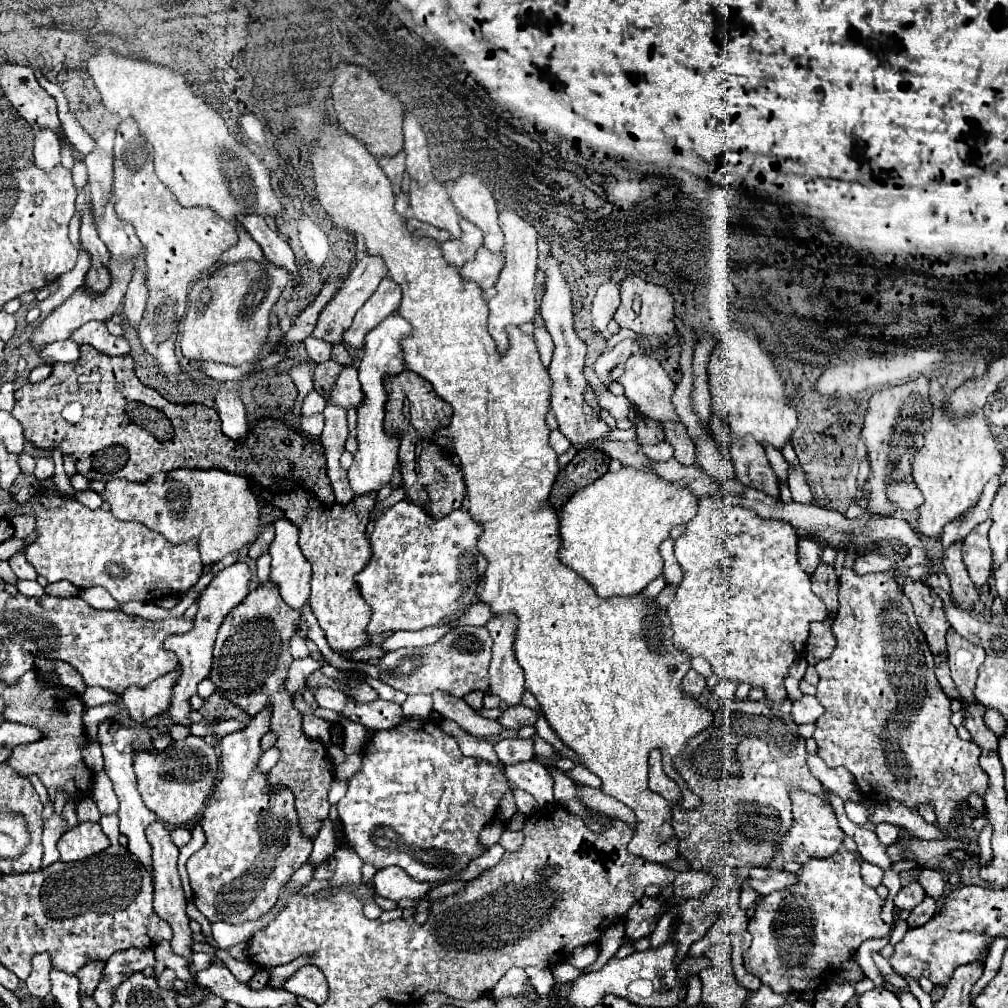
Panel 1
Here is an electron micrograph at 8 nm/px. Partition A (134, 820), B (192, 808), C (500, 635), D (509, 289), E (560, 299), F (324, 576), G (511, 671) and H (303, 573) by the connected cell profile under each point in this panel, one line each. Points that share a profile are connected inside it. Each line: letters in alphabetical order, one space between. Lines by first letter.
A
B
C G
D
E
F
H

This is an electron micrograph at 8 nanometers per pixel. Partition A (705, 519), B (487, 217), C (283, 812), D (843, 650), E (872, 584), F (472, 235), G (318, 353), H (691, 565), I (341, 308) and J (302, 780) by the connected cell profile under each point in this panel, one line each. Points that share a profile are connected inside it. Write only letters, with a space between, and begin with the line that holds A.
A H
B
C
D E
F
G
I
J

